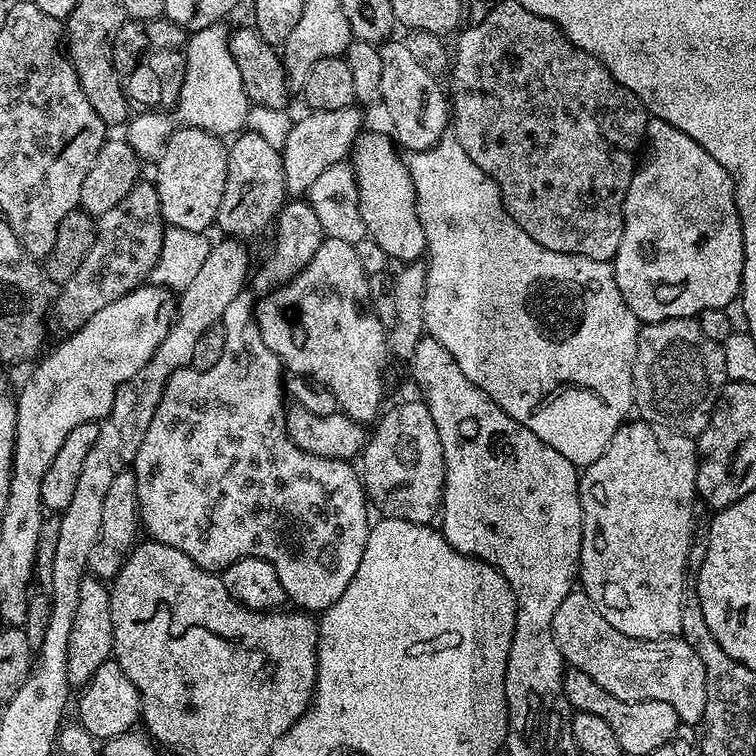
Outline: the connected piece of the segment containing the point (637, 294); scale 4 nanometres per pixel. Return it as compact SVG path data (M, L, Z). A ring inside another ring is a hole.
M649 119L646 133L646 151L639 161L634 175L630 178L630 186L626 190L626 202L624 203L624 229L622 230L622 242L618 242L618 254L611 260L612 279L618 282L618 290L622 290L622 298L626 298L626 306L636 316L637 321L645 324L673 320L674 318L696 318L702 310L710 310L717 306L728 306L741 295L740 283L744 273L744 239L742 238L742 222L736 205L736 188L732 185L730 174L722 166L718 166L715 158L710 158L690 134L682 134L670 122Z

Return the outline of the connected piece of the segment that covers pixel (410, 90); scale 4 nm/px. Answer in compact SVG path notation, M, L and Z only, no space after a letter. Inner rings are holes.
M389 38L379 45L382 58L382 108L388 111L388 120L392 123L390 129L395 143L401 149L408 148L409 153L430 150L442 139L450 128L450 96L440 89L441 81L430 70L425 70L413 57L412 51L404 45L403 39Z

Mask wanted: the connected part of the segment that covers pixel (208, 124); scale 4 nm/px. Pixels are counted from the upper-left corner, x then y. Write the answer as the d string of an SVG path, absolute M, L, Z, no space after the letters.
M223 23L211 24L188 36L184 81L174 113L175 123L181 128L201 128L221 138L232 138L245 131L250 101L242 86L242 74L230 52L229 29L224 27Z

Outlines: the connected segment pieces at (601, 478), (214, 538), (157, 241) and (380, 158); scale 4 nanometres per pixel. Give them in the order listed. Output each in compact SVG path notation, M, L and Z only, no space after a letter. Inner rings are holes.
M636 418L621 424L602 458L579 473L580 505L584 511L579 583L602 618L606 618L614 630L635 640L667 640L680 636L682 578L692 545L692 503L698 500L697 459L698 448L693 437L662 434L661 429Z
M245 290L230 302L226 317L226 346L222 350L222 358L210 366L210 370L198 370L194 367L180 368L166 382L158 408L154 410L154 418L150 421L150 430L146 430L146 438L142 438L142 446L138 450L136 460L130 471L136 475L138 482L138 506L140 507L140 524L148 531L153 540L166 546L174 546L174 550L182 550L200 568L208 572L219 573L226 566L238 562L242 558L262 558L278 570L278 578L284 587L284 595L292 600L297 609L309 614L323 614L338 598L342 598L342 590L350 586L350 578L354 578L358 570L358 562L362 562L362 554L366 550L366 538L370 527L368 510L370 503L365 495L364 482L361 473L347 460L331 460L325 456L315 456L304 452L288 437L286 423L286 384L280 381L282 365L266 342L262 342L262 334L256 325L254 299L251 291Z
M137 182L114 206L114 210L106 210L96 220L96 237L94 246L90 246L90 254L86 254L82 266L59 289L54 296L54 324L65 328L65 333L71 334L80 328L102 306L110 306L127 292L141 287L151 277L154 266L158 262L158 254L162 254L162 238L165 223L158 202L158 190L155 183Z
M361 131L350 153L352 172L356 175L360 223L366 229L366 236L385 251L389 261L419 261L427 253L428 243L426 230L422 230L418 218L416 191L405 157L399 156L401 153L391 135L368 131Z

